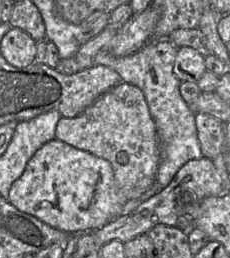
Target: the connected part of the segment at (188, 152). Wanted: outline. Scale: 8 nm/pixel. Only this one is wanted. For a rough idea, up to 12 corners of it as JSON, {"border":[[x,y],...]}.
{"border":[[150,40],[135,53],[93,57],[144,93],[160,142],[163,190],[203,157],[195,113],[173,72],[178,47]]}

